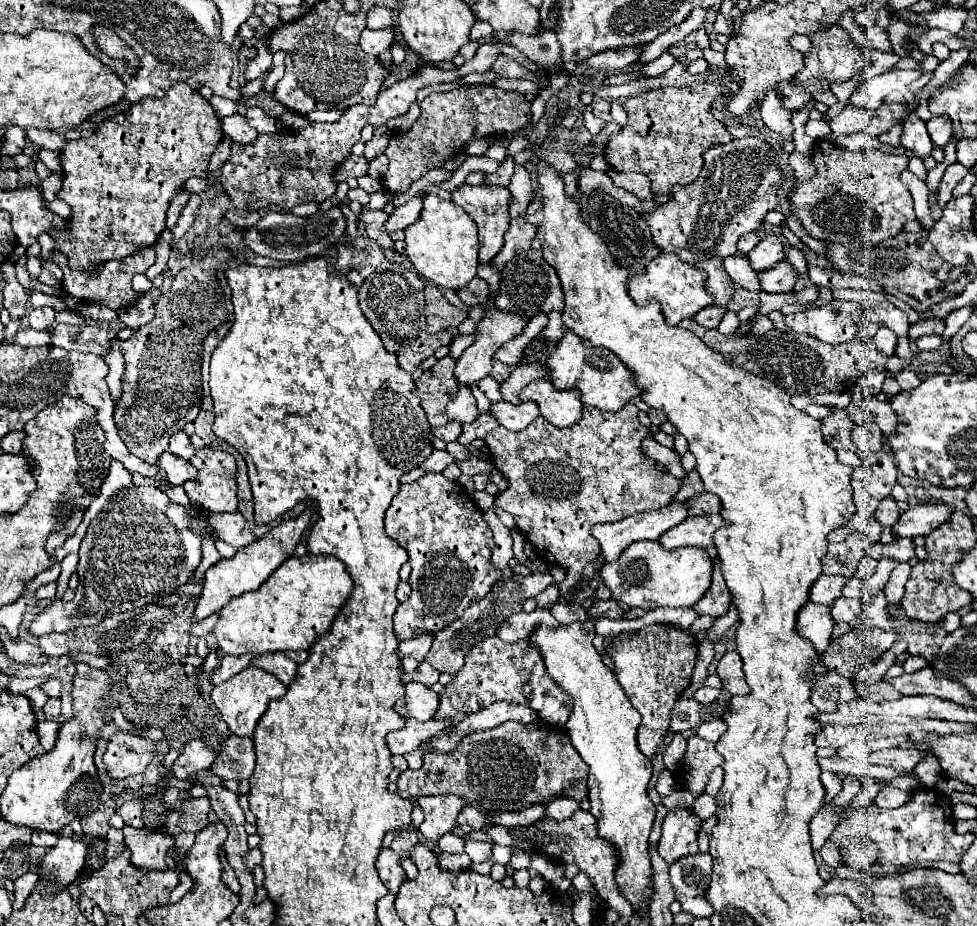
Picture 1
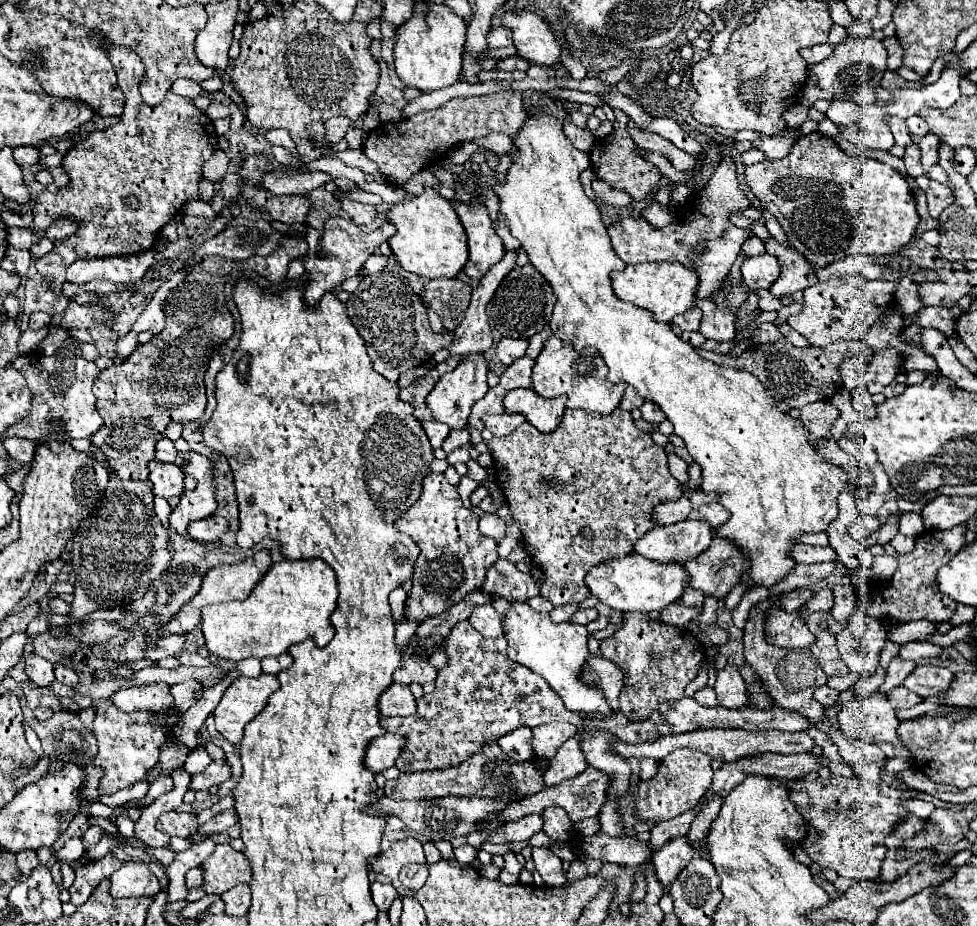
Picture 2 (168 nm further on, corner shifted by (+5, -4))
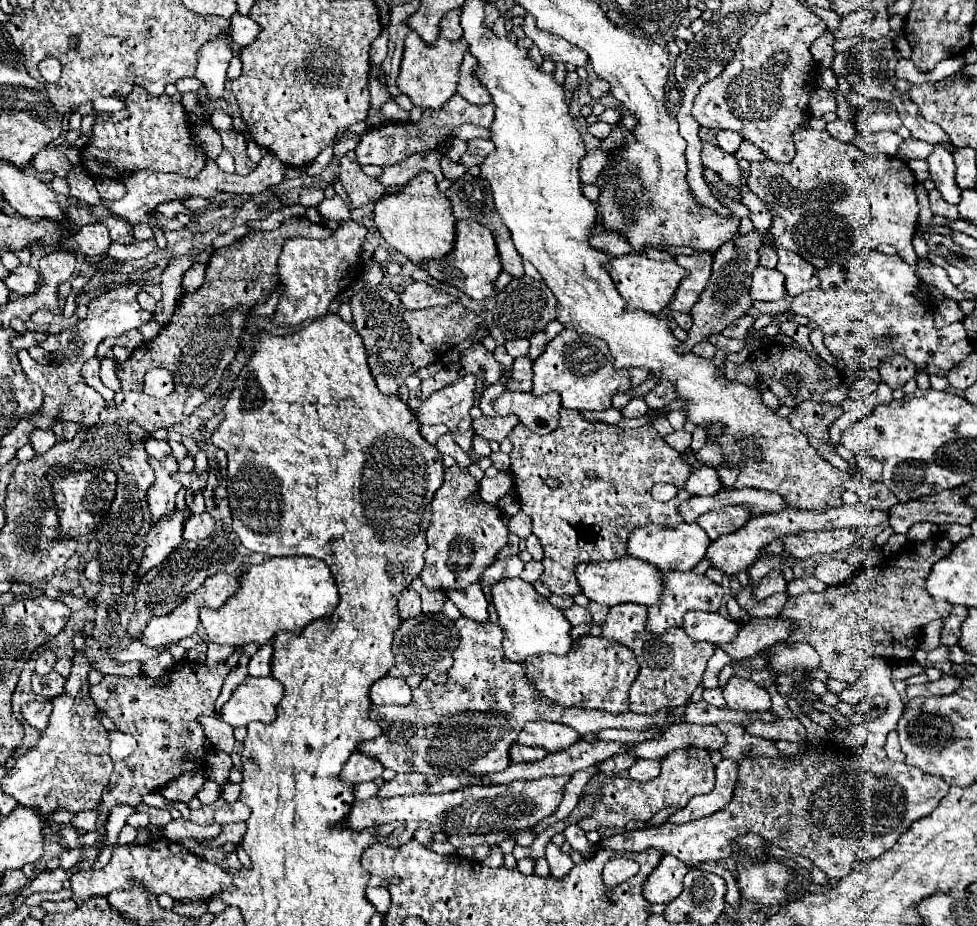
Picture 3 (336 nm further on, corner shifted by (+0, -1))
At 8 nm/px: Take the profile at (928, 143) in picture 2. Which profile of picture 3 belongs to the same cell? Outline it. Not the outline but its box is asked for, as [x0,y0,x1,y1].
[927,145,961,205]

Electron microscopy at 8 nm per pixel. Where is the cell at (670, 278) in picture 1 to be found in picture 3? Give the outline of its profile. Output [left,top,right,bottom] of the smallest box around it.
[607,253,689,315]

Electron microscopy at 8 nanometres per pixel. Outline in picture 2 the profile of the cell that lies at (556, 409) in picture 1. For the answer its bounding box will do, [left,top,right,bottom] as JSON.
[504,388,566,432]

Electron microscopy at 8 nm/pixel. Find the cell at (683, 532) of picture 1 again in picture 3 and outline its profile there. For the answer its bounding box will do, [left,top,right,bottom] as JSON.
[627,523,711,571]

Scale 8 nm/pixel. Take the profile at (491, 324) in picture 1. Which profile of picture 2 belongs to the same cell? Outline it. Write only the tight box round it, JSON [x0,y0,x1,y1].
[426,354,488,428]

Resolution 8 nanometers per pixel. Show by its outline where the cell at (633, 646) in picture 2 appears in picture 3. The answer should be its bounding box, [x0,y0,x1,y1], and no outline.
[601,603,713,713]

